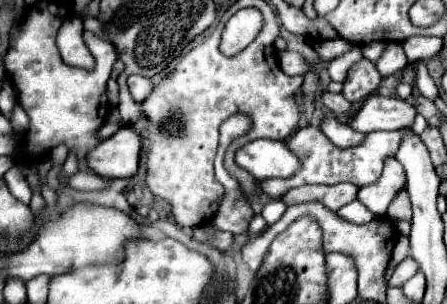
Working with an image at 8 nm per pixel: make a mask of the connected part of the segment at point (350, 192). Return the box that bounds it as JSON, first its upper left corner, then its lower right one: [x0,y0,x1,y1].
[282,183,358,211]

